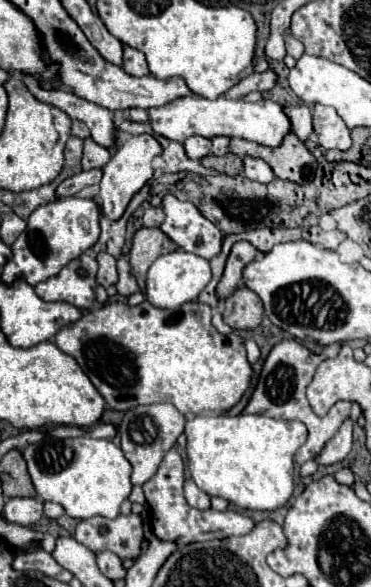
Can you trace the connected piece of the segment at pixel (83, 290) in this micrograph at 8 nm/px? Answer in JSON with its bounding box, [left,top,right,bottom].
[34,254,98,310]

